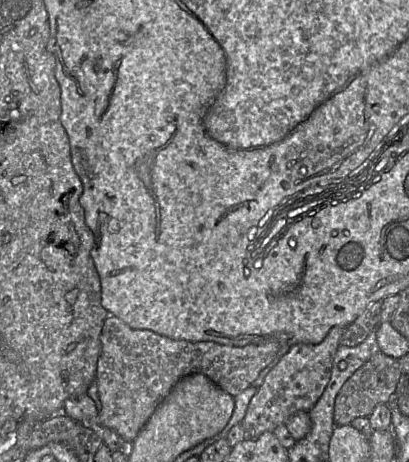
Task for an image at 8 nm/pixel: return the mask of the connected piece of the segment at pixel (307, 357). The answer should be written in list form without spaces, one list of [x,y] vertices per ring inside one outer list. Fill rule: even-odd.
[[[333,327],[319,344],[295,344],[268,373],[251,399],[241,422],[245,439],[256,439],[264,432],[273,432],[298,411],[308,412],[323,394],[331,376],[334,356],[340,346],[344,327]]]

